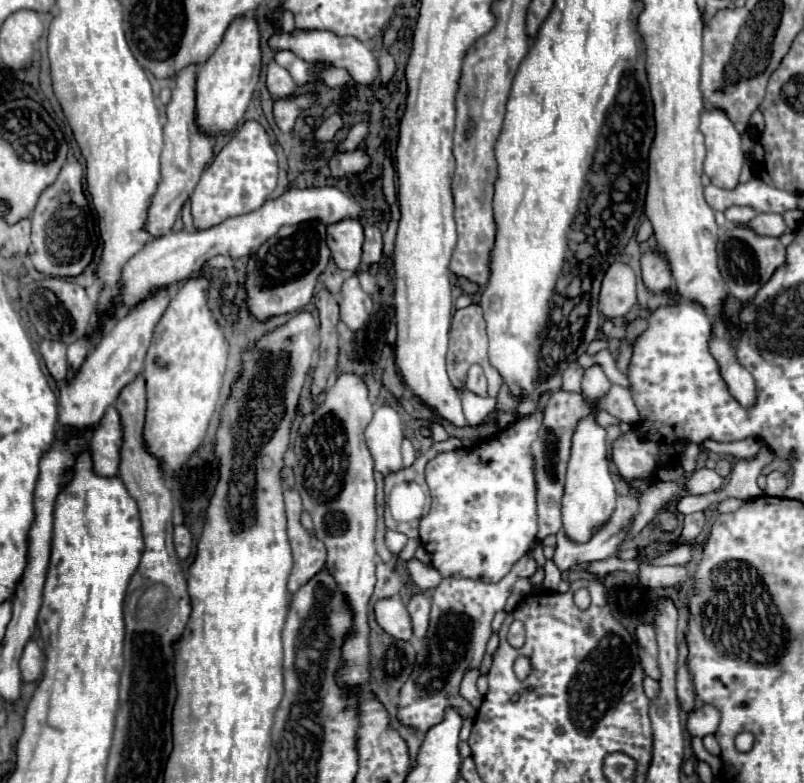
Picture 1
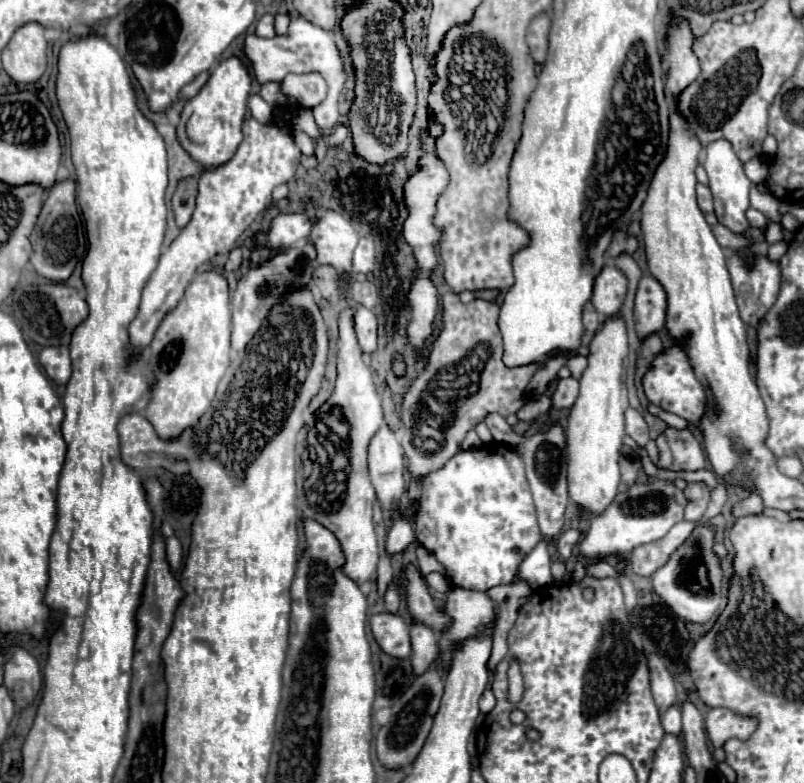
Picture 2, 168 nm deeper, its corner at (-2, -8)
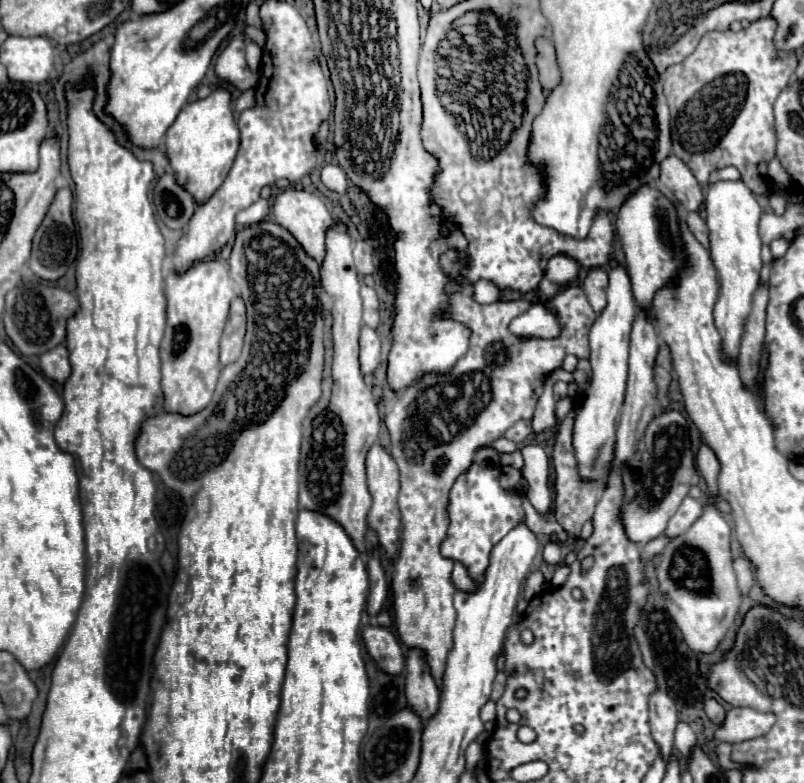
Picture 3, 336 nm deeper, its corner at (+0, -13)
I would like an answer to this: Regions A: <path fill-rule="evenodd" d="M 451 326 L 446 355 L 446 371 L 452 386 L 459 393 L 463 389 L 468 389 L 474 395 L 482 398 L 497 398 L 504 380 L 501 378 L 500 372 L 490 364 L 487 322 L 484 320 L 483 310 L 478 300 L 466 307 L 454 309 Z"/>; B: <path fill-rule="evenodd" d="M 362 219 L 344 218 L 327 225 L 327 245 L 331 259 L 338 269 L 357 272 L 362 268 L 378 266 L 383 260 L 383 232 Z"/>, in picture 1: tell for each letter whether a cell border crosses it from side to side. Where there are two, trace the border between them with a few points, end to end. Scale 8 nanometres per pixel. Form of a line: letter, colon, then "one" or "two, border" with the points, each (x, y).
A: two, border (465, 388), (467, 370), (477, 363), (483, 367), (484, 376), (487, 379), (489, 397)
B: two, border (364, 223), (362, 226), (363, 242), (361, 244), (360, 258), (360, 265), (362, 267)

